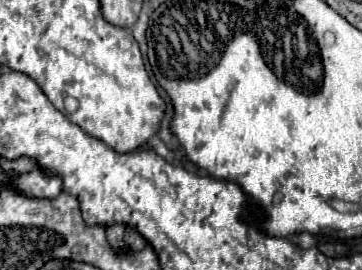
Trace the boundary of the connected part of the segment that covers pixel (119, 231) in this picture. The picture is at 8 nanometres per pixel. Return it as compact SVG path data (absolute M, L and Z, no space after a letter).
M113 224L113 226L107 228L107 240L109 240L109 244L115 250L125 248L125 244L123 244L123 232L125 232L125 226L123 224Z

